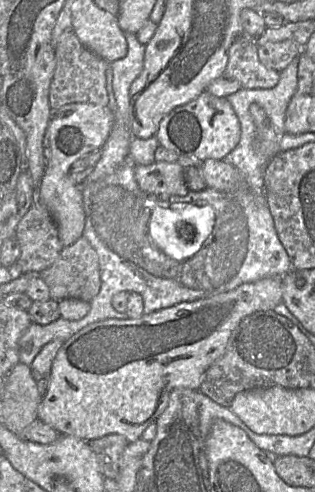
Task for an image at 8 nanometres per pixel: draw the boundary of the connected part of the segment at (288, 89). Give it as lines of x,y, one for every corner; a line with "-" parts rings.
298,57
294,58
290,64
280,72
279,81
273,88
270,89
244,89
241,88
237,92
227,96
226,98
232,105
236,115
238,116
240,126
241,126
241,136
237,146
223,159
225,162
228,162
234,165
241,173
244,182
246,184
245,191
237,191
235,193
223,193
211,188
206,188
200,191
191,191
189,190
185,196
170,196
170,197
154,197
141,190
137,180
135,178
134,164
131,161
126,162
120,168
118,168
113,173
106,175
94,182
88,183
81,187
81,192
83,195
83,206
85,211
85,227
83,232
83,237
85,237
91,246
95,249
99,257
100,265
100,277
101,277
101,288
96,297
90,301
90,311
88,314
80,320
71,321
60,317
58,320
47,324
40,325
36,323
31,323
25,333
19,340
19,362
31,365
35,360
37,355
40,353
41,349
52,340
62,340
66,341
71,338
75,333
83,329
84,327
105,319
115,318
115,319
127,319
128,316
126,312
118,312
112,306
112,298
119,292
136,292
140,294
143,298
144,314
150,314
152,312
169,308
181,302
191,302
198,299
209,298
217,294
228,292
234,290
245,283
255,282
265,277
282,277
285,273
292,269
292,262
289,258
289,255
281,243
278,234
275,229
275,224
273,217
270,213
269,207
266,202
266,197
264,194
264,170
268,163
265,163
265,157
262,154
258,153
255,149
255,139
256,139
256,127
252,116
249,112
249,107
252,103
257,103
261,105
269,118
269,121
275,131
275,133
281,138
285,133
285,116
286,110
290,103
291,98
297,89
297,67
298,67

